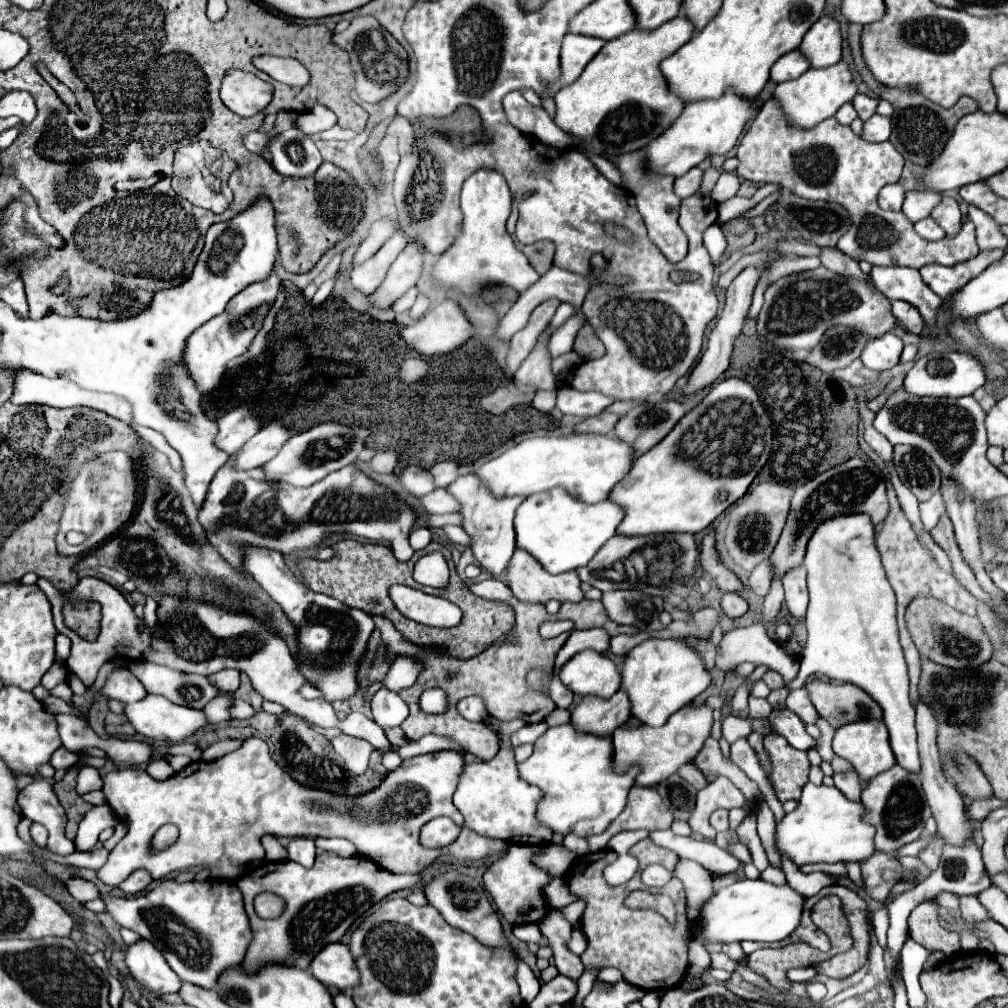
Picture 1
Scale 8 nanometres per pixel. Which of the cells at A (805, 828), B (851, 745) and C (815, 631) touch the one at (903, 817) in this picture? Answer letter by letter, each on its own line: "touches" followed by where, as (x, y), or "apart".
A: touches (869, 822)
B: touches (879, 773)
C: touches (907, 768)

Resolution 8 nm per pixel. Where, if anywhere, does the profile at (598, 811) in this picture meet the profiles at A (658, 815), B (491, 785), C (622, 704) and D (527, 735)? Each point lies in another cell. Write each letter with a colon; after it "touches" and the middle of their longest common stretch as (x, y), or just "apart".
A: touches (616, 816)
B: touches (539, 803)
C: touches (588, 731)
D: touches (541, 735)

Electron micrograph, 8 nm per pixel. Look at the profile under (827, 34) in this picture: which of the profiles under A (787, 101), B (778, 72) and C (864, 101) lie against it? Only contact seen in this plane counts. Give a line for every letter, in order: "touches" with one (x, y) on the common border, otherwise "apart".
A: touches (826, 66)
B: touches (805, 56)
C: apart

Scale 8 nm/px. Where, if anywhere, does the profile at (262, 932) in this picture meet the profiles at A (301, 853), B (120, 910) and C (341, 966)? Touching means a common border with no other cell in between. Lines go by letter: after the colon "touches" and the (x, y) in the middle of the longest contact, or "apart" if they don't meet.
A: touches (302, 864)
B: touches (247, 918)
C: touches (320, 950)

